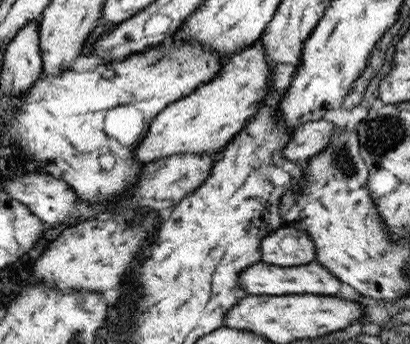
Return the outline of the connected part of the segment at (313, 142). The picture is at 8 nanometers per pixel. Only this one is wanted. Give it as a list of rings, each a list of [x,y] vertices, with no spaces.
[[[323,118],[299,125],[291,132],[287,145],[283,147],[283,156],[287,160],[306,161],[327,149],[335,125]]]

